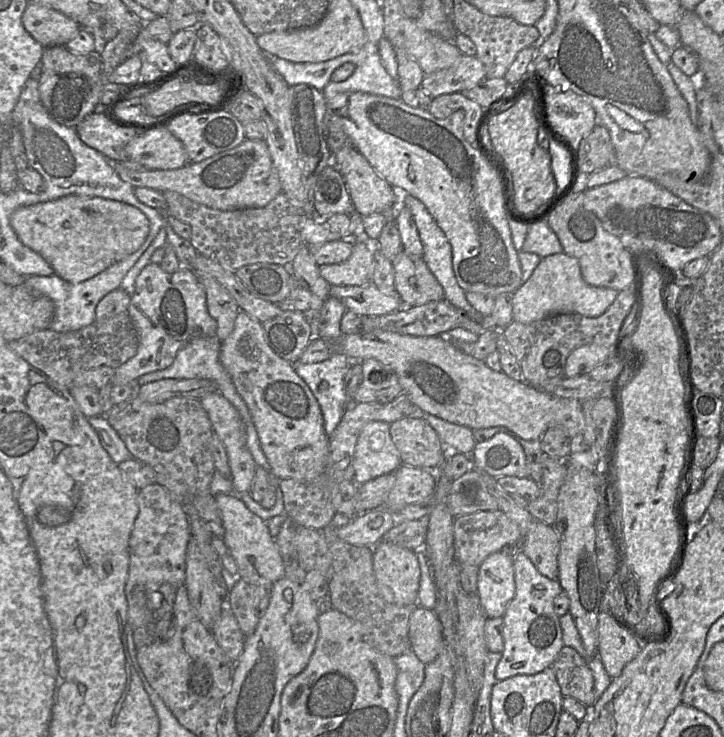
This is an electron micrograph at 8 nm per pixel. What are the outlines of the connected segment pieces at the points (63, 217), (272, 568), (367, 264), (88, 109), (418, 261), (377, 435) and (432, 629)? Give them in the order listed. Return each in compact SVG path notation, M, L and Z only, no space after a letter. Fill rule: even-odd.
M78 195L19 207L12 213L10 224L24 245L39 253L51 265L55 275L70 283L92 278L134 253L144 243L150 231L149 219L138 208L116 200Z
M234 493L216 495L214 500L225 530L222 540L235 560L237 576L250 584L270 589L276 581L285 577L285 563L266 522L253 514Z
M354 242L350 257L337 264L319 266L322 277L331 285L361 286L372 281L372 245Z
M66 46L45 48L41 59L39 94L49 116L57 123L76 128L88 115L100 110L104 83L105 75L99 49L81 55Z
M402 250L391 262L395 290L404 306L420 306L445 298L442 286L427 267L423 257L408 255Z
M367 423L359 435L354 453L354 478L357 485L393 473L402 464L390 435L390 424Z
M415 606L409 618L411 650L424 664L433 661L443 646L442 625L431 609Z

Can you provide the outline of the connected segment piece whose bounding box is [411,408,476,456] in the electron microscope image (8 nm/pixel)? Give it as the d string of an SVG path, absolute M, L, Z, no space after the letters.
M421 408L418 412L414 412L411 417L419 417L427 421L444 443L448 454L449 452L456 452L470 456L476 445L472 429L466 426L448 422L424 412Z

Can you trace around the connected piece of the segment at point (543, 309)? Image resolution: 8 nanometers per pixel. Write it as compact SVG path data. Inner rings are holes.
M564 252L552 254L542 258L531 277L513 293L513 321L532 323L562 313L598 317L611 306L617 294L618 291L614 289L587 284L582 278L580 265L576 258Z

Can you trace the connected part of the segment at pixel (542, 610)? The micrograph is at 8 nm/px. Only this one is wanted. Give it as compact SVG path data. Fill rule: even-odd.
M522 551L513 559L513 565L515 595L503 615L504 649L495 670L497 681L543 671L564 646L559 616L554 611L554 599L562 591L559 581L542 575Z

